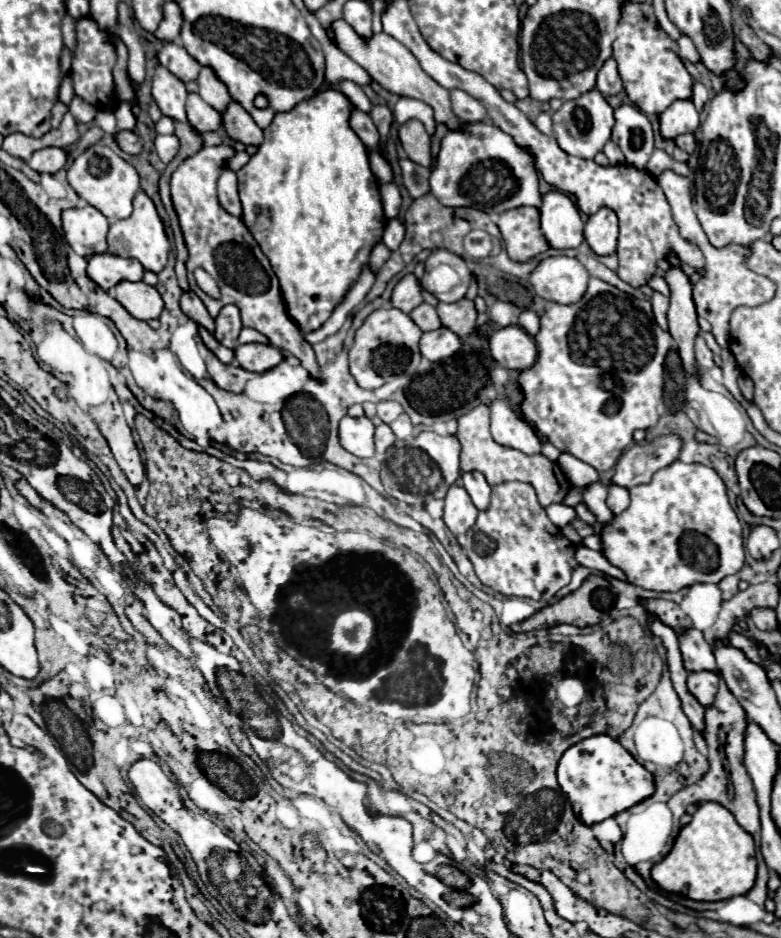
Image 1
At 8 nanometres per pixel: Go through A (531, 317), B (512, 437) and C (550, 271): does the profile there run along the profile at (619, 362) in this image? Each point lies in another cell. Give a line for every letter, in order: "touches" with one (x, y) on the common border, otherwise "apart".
A: touches (539, 325)
B: touches (531, 425)
C: touches (576, 301)

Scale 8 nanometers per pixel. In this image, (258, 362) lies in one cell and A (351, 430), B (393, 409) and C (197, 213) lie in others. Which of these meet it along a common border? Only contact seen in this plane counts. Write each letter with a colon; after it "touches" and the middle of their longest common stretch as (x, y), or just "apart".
A: apart
B: apart
C: touches (278, 348)

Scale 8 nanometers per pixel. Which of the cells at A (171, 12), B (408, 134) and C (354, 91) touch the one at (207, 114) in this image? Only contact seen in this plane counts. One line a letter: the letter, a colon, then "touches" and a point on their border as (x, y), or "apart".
A: apart
B: apart
C: apart

